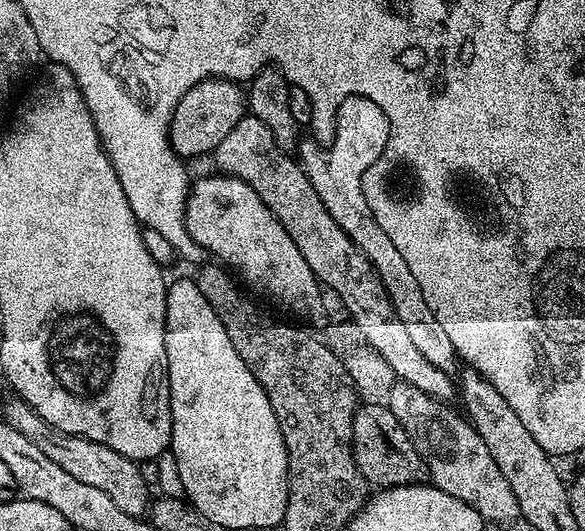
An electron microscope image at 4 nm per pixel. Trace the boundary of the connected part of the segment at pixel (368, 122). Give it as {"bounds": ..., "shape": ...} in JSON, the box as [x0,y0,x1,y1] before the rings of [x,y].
{"bounds":[296,101,458,374],"shape":[[[346,101],[338,111],[338,125],[334,134],[334,142],[323,145],[313,137],[303,138],[296,148],[296,158],[302,164],[302,172],[308,177],[312,189],[316,189],[316,197],[324,201],[324,209],[344,229],[344,233],[366,255],[366,259],[374,266],[378,279],[386,286],[388,297],[396,309],[397,317],[404,321],[411,342],[415,348],[432,365],[446,374],[453,374],[458,367],[455,346],[449,340],[448,333],[442,328],[436,315],[424,301],[424,293],[420,293],[420,285],[412,269],[404,262],[400,249],[384,233],[380,225],[376,225],[376,217],[372,217],[372,209],[368,209],[366,196],[366,170],[379,162],[384,151],[384,144],[390,140],[390,122],[388,117],[372,101]]]}

